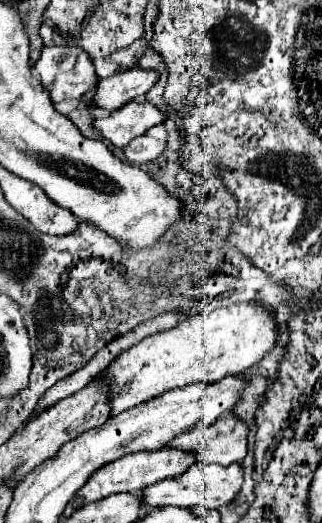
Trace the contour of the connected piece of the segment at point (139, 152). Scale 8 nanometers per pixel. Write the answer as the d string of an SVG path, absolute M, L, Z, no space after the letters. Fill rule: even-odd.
M138 136L130 144L126 144L122 150L124 150L124 156L128 162L144 164L144 162L152 162L154 158L158 158L160 152L164 150L164 146L166 146L164 142L158 142L150 136Z

